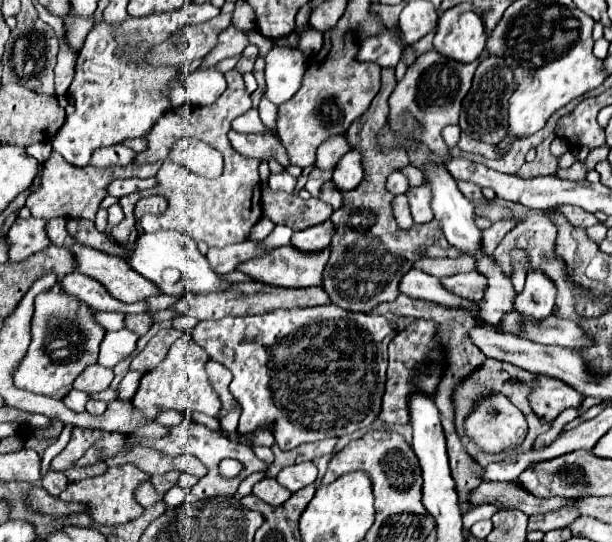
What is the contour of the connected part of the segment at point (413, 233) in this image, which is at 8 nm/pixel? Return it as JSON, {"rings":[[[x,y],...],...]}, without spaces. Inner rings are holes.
{"rings":[[[383,68],[381,76],[383,86],[379,94],[373,98],[369,110],[361,118],[357,118],[345,134],[351,148],[361,150],[363,154],[365,178],[357,186],[357,190],[345,192],[343,206],[335,210],[331,216],[335,224],[335,236],[331,240],[331,258],[323,272],[323,288],[327,290],[335,306],[345,308],[349,312],[367,312],[367,314],[377,304],[391,302],[397,298],[399,280],[413,266],[413,262],[421,258],[419,256],[421,246],[437,244],[437,240],[443,246],[447,246],[447,240],[437,220],[431,220],[427,224],[413,224],[409,230],[401,230],[391,214],[391,192],[387,192],[385,182],[391,172],[409,164],[409,156],[403,150],[389,156],[385,156],[379,150],[377,132],[387,122],[389,114],[387,98],[397,84],[395,68]]]}

